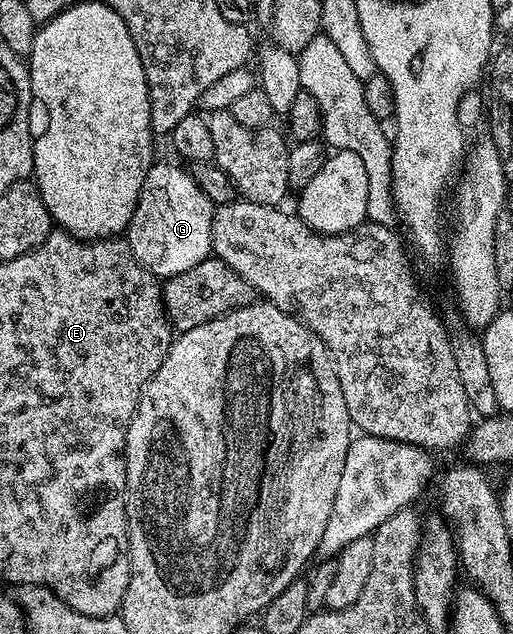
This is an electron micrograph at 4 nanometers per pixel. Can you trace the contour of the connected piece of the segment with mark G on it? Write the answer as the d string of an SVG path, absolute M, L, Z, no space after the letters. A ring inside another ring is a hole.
M161 159L151 164L128 230L134 258L159 279L196 267L196 263L211 256L214 244L216 206L194 181L193 175L178 165L169 165Z

